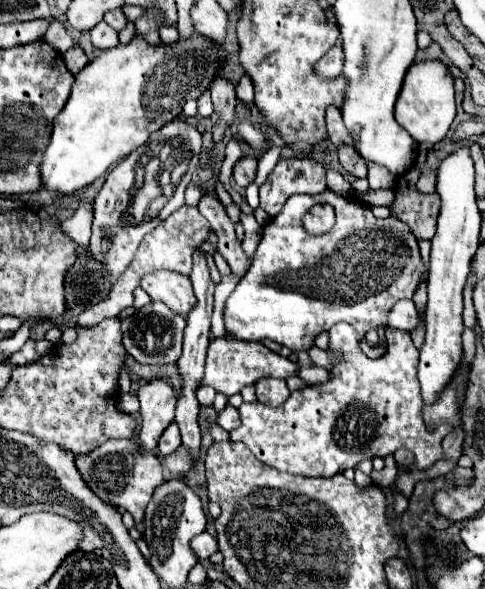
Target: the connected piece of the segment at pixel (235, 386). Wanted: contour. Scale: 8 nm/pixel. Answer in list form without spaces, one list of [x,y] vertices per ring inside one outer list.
[[[213,339],[207,351],[205,375],[201,385],[211,385],[219,393],[227,393],[229,397],[239,393],[245,385],[253,385],[261,377],[281,377],[287,379],[289,375],[297,373],[297,363],[291,363],[287,357],[281,357],[267,349],[263,343],[253,341],[239,341],[239,339]]]

